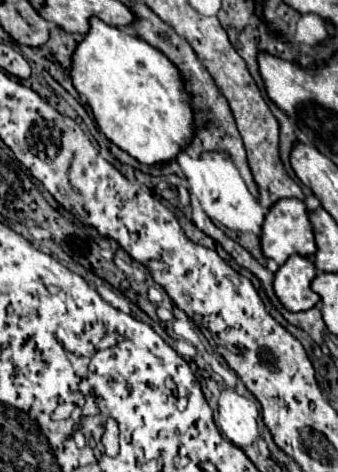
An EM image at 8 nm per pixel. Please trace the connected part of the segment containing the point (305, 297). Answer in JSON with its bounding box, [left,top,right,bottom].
[275,254,319,312]

